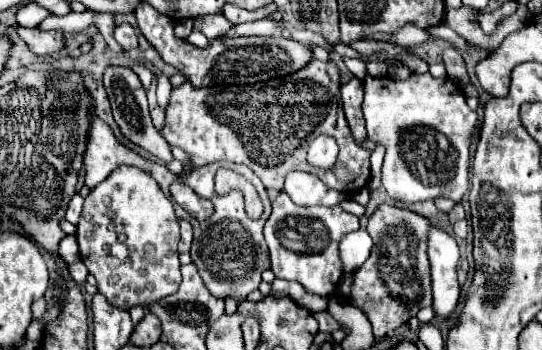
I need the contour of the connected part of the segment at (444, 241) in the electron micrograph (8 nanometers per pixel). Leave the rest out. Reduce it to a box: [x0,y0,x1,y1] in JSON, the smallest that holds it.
[427,224,459,316]

